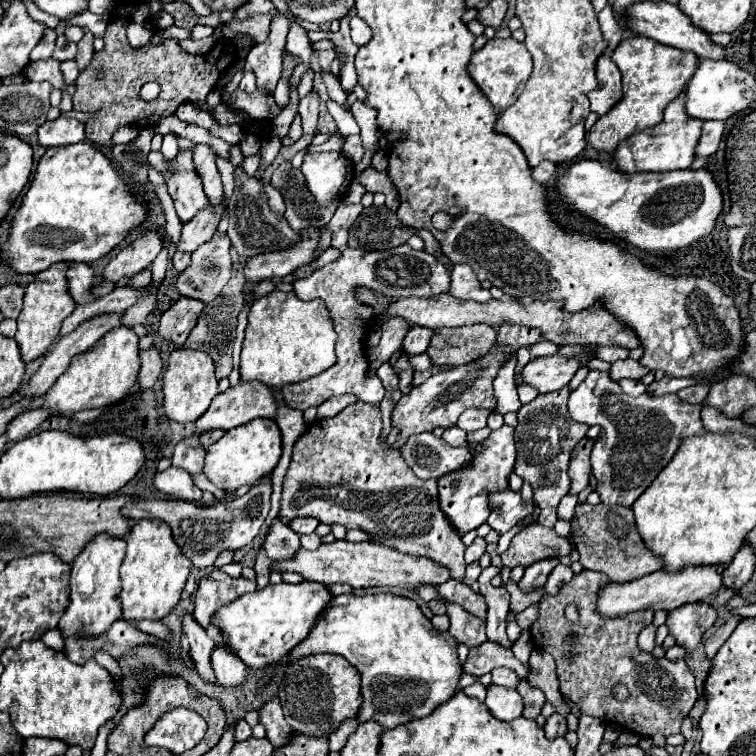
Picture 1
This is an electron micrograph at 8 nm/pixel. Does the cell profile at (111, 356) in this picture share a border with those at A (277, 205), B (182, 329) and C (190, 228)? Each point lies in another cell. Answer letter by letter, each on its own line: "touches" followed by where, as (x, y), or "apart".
A: apart
B: apart
C: apart

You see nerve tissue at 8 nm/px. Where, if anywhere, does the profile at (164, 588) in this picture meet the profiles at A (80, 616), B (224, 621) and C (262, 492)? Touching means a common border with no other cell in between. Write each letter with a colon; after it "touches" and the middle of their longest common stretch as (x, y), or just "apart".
A: touches (120, 578)
B: apart
C: touches (171, 535)

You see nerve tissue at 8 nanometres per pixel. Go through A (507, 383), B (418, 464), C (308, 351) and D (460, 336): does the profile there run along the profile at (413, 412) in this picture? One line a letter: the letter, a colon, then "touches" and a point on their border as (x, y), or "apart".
A: touches (495, 378)
B: touches (419, 433)
C: apart
D: touches (478, 356)

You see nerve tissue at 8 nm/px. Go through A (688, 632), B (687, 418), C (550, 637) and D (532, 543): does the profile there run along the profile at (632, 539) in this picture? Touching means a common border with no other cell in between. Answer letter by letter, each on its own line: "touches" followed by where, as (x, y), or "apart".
A: apart
B: touches (616, 504)
C: touches (599, 572)
D: touches (571, 542)

